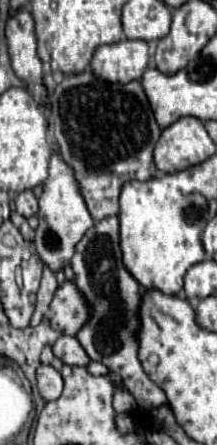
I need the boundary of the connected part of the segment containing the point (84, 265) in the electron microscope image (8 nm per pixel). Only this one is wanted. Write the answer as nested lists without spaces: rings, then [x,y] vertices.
[[[105,217],[95,223],[95,229],[89,229],[85,237],[77,243],[71,267],[75,271],[75,285],[81,289],[85,303],[91,309],[89,321],[77,331],[77,341],[87,351],[93,361],[103,363],[111,373],[119,375],[125,389],[137,399],[137,403],[145,409],[155,409],[167,405],[165,391],[151,381],[151,377],[143,371],[139,361],[139,305],[141,305],[141,287],[131,277],[121,261],[119,251],[119,219]]]

